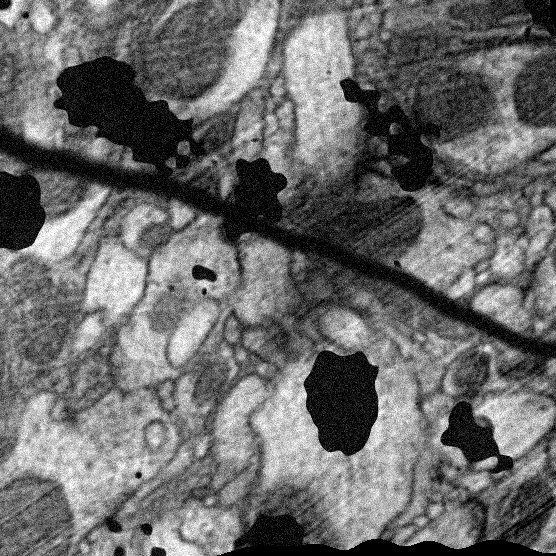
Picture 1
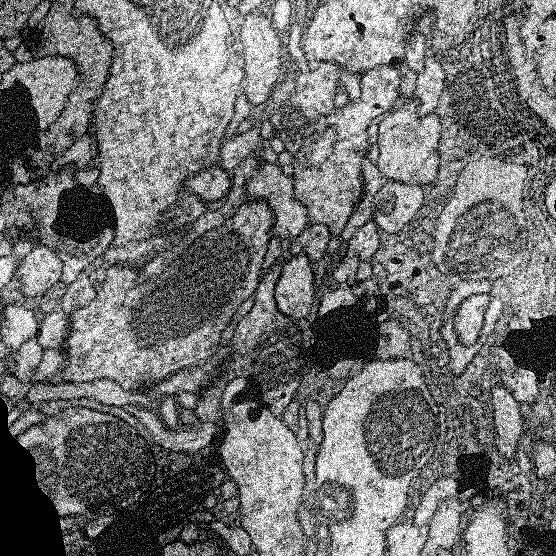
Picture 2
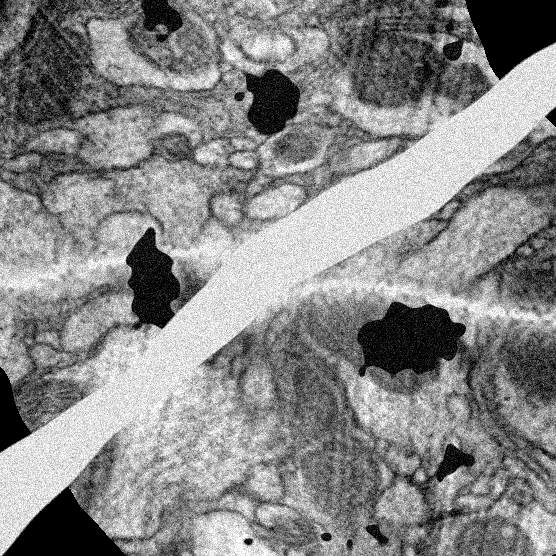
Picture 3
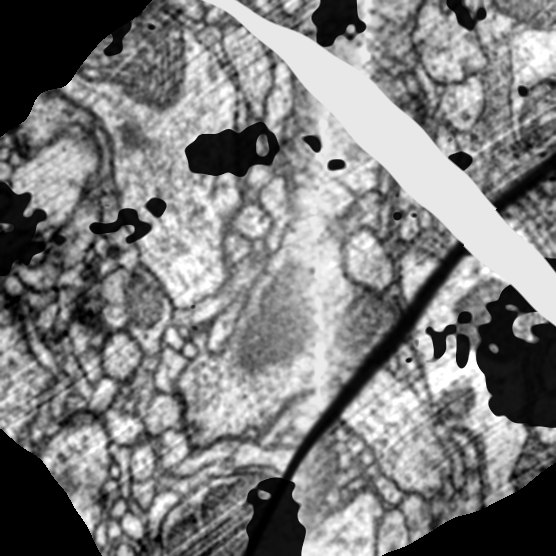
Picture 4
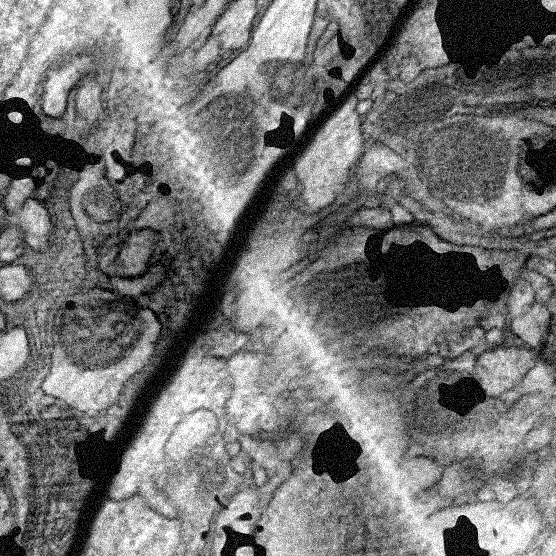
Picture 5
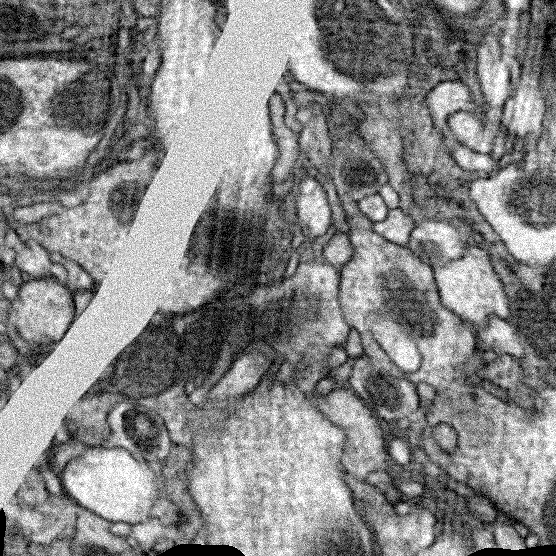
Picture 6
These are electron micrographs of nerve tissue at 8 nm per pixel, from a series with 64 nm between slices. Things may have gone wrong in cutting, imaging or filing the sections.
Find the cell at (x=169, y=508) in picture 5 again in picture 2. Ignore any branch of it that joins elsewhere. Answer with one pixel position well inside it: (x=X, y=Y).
(x=350, y=81)

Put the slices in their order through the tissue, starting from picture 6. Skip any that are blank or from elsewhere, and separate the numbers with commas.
6, 1, 3, 5, 2, 4

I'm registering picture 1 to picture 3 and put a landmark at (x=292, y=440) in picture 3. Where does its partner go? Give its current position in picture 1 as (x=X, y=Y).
(x=402, y=322)

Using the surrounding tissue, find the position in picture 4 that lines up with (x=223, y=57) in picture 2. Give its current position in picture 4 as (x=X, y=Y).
(x=214, y=79)

